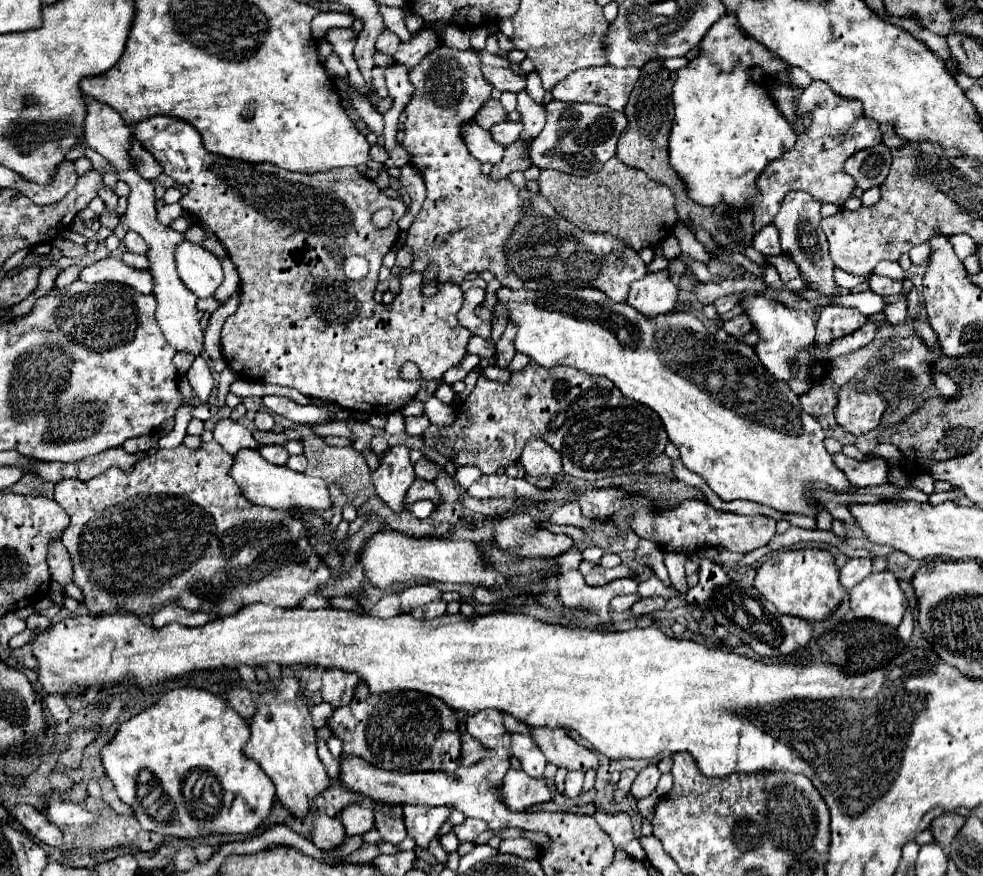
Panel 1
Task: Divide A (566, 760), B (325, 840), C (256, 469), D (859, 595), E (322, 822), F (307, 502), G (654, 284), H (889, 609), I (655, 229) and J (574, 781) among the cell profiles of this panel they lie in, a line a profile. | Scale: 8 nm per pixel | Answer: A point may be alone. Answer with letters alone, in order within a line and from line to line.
A
B E
C F
D H
G
I
J

